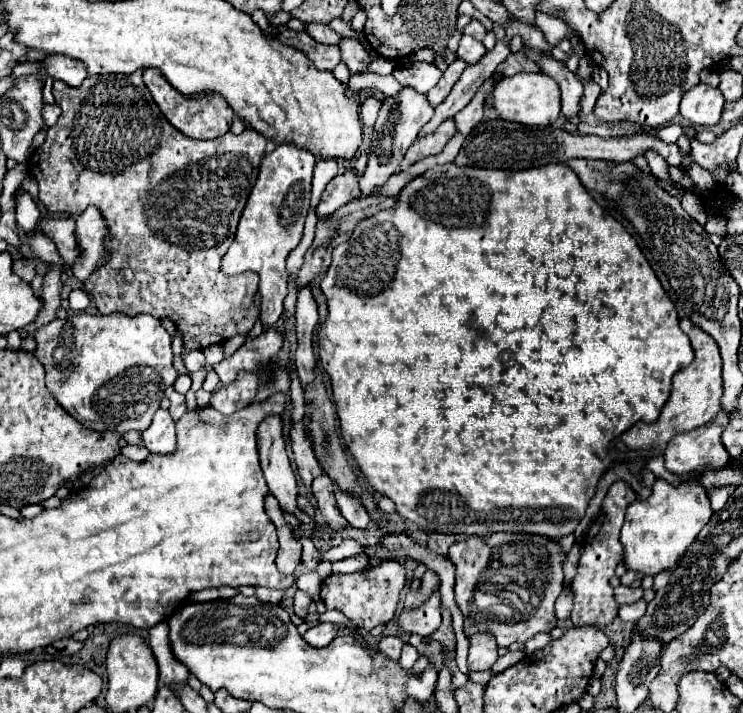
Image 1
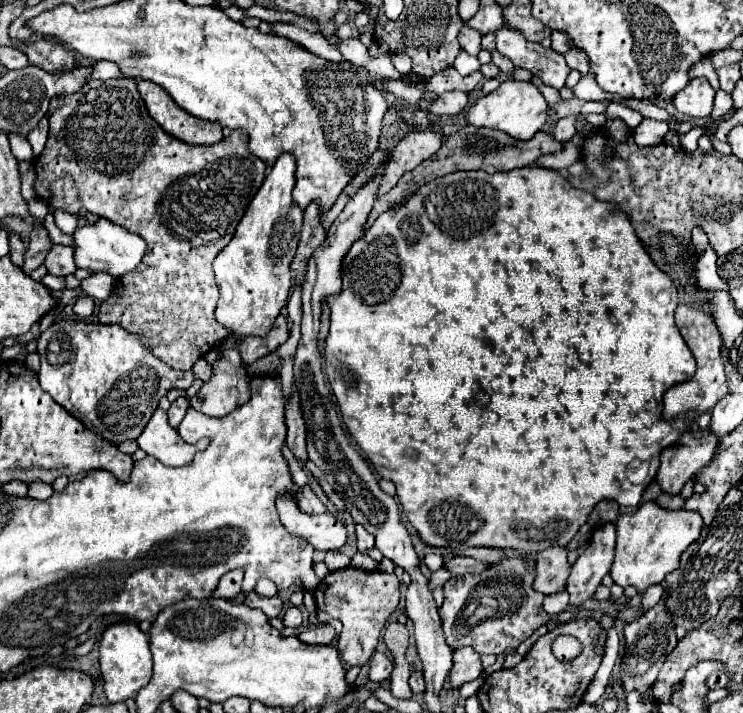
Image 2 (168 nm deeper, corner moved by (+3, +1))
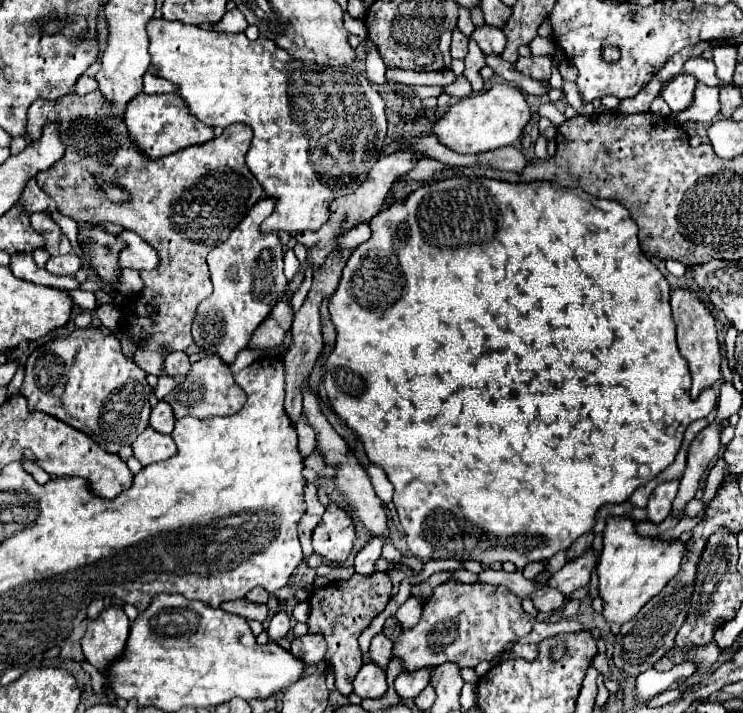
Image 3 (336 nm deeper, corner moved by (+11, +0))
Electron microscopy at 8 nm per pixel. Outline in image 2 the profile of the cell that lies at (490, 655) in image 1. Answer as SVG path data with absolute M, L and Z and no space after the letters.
M460 648L454 652L454 666L450 670L450 686L460 688L466 682L476 680L482 674L480 656L472 648Z

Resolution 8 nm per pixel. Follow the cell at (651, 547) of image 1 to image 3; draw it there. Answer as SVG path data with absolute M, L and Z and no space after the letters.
M608 517L604 531L604 549L598 563L600 597L604 601L604 617L608 623L630 621L664 585L678 573L686 543L676 539L664 541L660 537L642 537L636 533L636 521L622 517Z

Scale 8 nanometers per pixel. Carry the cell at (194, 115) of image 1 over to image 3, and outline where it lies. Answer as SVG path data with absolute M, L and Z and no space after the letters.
M140 93L140 95L136 95L126 105L126 125L128 125L128 131L132 133L132 139L142 147L142 151L150 159L164 157L164 155L176 153L180 149L200 145L200 143L214 139L214 129L196 121L196 117L190 117L186 105L180 101L178 93L168 93L168 95Z

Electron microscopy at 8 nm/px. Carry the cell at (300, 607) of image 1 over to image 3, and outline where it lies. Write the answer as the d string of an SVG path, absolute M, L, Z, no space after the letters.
M278 611L272 621L270 621L270 627L268 627L268 635L272 641L278 641L282 637L286 637L290 631L290 615L286 611Z

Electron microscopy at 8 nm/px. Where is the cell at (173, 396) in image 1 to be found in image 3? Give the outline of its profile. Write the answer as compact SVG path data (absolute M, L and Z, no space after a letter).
M158 403L154 409L152 409L152 415L150 415L150 425L160 431L160 433L166 433L170 435L172 429L174 429L174 413L172 413L172 407L168 403Z

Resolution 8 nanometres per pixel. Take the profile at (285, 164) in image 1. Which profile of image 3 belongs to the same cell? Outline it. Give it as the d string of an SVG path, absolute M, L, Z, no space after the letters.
M262 197L250 211L248 215L238 223L238 227L230 233L230 237L216 249L208 253L208 267L214 283L214 293L198 305L196 321L192 325L192 337L198 345L208 349L208 353L218 353L224 363L232 363L238 355L240 349L244 349L254 333L254 329L268 317L276 301L286 293L288 289L288 279L284 277L284 263L282 263L282 241L276 231L272 233L262 233L260 225L262 221L274 211L276 199Z

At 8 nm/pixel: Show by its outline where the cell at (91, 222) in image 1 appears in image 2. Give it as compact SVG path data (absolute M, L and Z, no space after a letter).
M100 218L96 224L86 224L74 232L76 248L74 248L74 258L78 268L88 268L92 272L108 272L114 278L120 278L128 272L132 272L144 258L146 252L146 242L142 236L132 234L124 230L122 226L116 226L108 222L106 218Z

